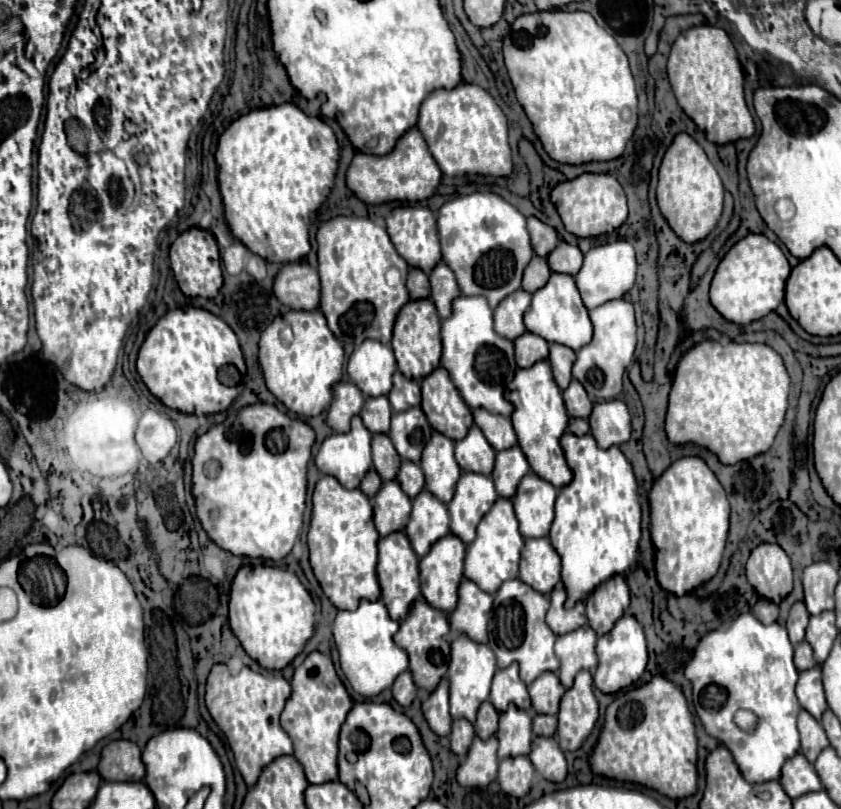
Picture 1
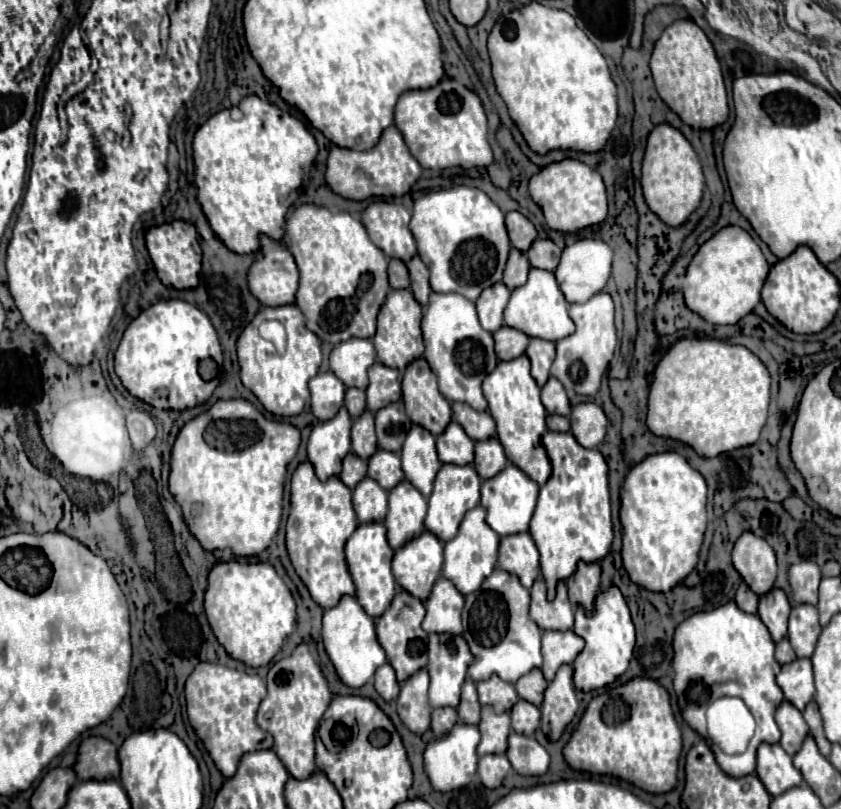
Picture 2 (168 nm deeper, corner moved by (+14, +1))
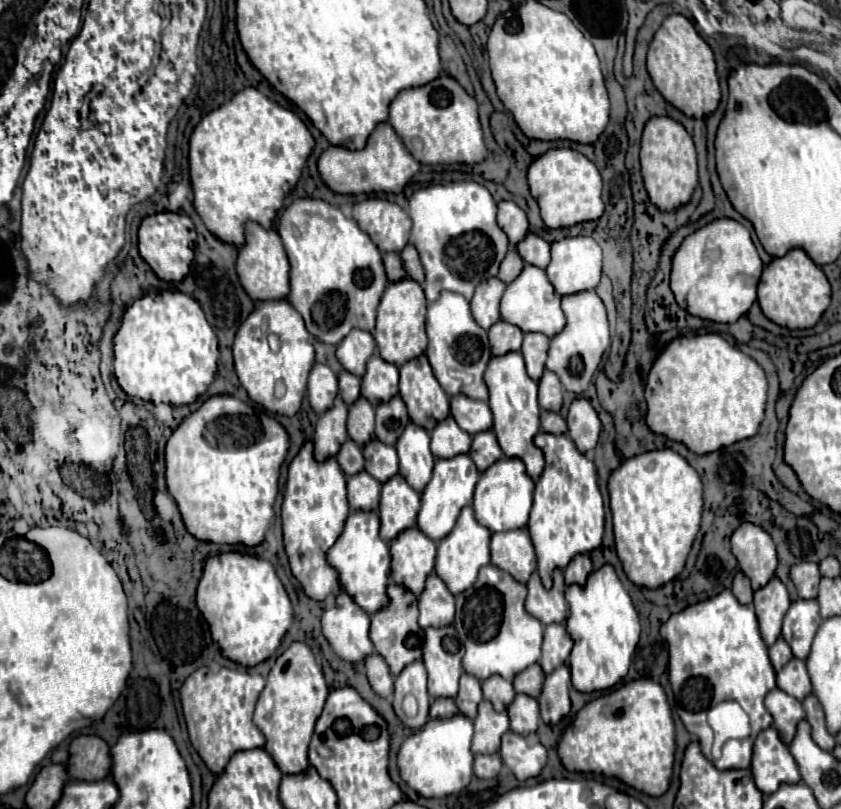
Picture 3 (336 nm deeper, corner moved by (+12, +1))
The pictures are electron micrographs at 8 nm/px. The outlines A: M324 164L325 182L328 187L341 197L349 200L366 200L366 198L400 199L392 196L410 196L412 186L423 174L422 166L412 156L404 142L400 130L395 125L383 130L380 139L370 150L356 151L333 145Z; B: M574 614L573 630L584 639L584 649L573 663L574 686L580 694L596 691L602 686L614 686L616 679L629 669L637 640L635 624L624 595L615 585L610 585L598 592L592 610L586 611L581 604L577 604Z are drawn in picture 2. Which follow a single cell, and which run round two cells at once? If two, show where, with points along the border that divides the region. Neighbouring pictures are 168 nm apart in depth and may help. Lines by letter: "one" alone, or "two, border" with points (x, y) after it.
A: one
B: one

